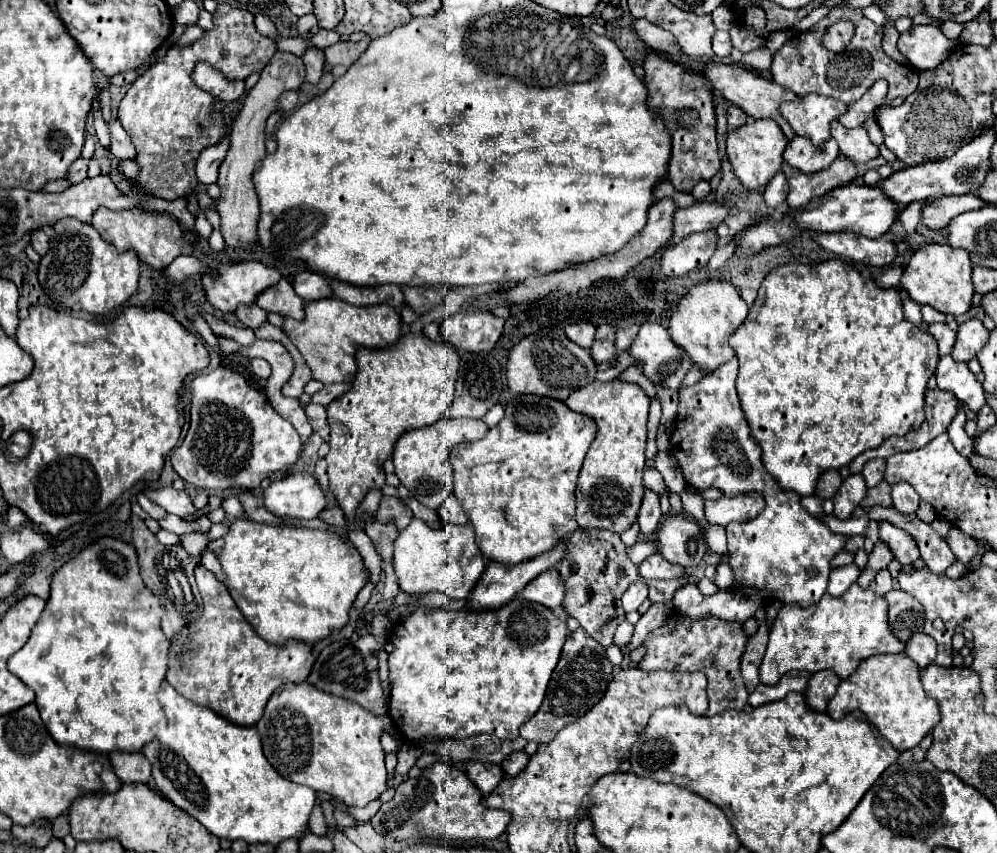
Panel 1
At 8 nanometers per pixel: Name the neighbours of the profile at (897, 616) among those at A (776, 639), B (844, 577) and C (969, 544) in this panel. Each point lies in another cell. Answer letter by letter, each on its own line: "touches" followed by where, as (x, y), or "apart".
A: touches (888, 624)
B: apart
C: apart

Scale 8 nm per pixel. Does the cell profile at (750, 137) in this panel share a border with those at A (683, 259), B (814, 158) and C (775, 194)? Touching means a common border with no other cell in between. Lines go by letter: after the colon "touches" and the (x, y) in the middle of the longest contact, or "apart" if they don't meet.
A: apart
B: touches (784, 150)
C: touches (770, 179)

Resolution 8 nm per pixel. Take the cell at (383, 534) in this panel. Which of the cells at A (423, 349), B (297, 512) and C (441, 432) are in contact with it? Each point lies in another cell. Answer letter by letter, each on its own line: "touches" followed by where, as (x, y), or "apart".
A: touches (373, 544)
B: apart
C: apart

